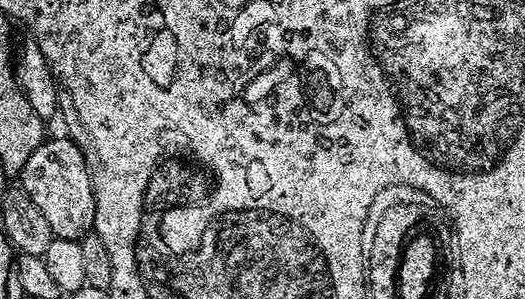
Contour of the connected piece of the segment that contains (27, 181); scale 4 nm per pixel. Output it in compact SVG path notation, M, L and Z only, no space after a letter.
M49 136L26 159L18 178L19 184L34 199L38 211L46 215L50 222L53 238L61 237L71 241L80 241L89 236L96 228L96 187L94 176L88 170L88 161L84 153L68 137Z

